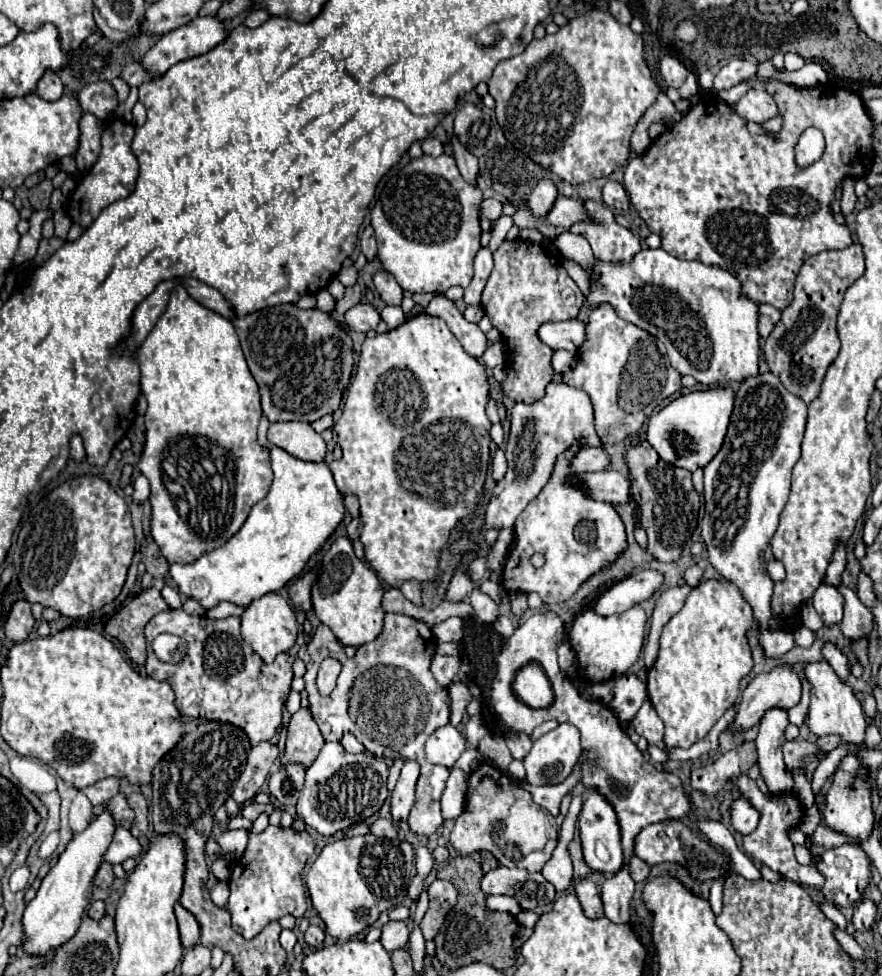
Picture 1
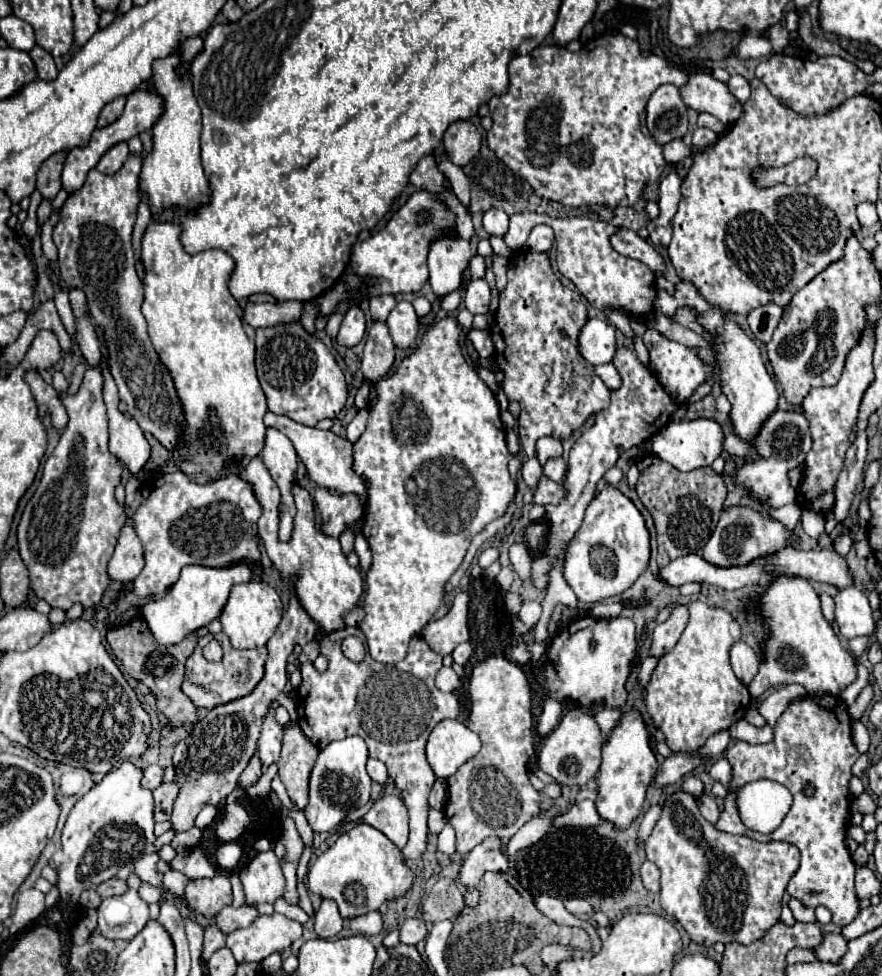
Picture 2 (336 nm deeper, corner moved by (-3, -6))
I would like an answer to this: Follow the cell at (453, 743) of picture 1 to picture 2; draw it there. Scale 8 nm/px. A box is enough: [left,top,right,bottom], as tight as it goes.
[427,719,481,777]

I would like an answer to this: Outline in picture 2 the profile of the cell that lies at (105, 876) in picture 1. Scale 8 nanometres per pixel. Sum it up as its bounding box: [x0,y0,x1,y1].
[97,879,127,899]

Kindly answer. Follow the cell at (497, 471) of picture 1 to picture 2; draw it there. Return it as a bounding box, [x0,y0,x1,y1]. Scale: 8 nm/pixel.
[521,457,541,487]

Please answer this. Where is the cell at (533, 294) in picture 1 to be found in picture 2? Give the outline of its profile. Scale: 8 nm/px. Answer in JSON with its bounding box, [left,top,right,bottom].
[491,251,609,457]

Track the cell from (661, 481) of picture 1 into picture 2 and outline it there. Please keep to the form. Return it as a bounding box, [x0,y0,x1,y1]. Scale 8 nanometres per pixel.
[637,455,727,567]

